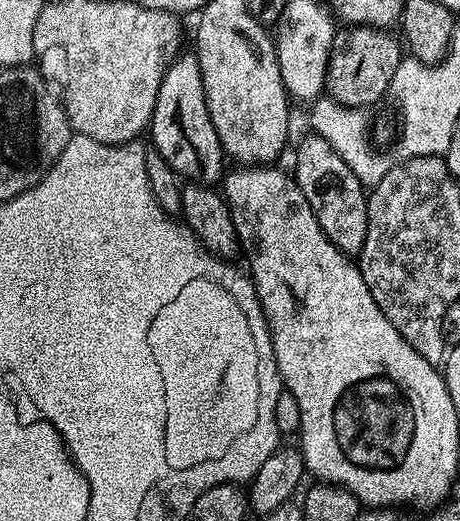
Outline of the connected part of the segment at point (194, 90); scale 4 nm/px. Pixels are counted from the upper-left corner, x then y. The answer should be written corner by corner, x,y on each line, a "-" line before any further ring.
188,50
177,56
166,70
162,86
158,86
158,98
154,102
151,132
151,147
162,158
166,158
177,176
185,181
212,186
225,175
224,147
218,142
218,130
214,130
214,122
210,122
206,90
202,86
202,70
198,66
195,51

